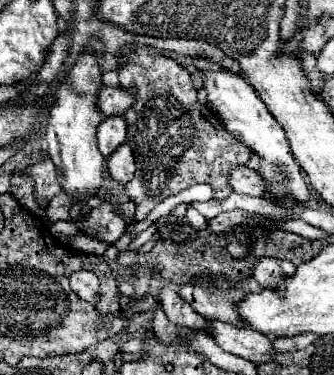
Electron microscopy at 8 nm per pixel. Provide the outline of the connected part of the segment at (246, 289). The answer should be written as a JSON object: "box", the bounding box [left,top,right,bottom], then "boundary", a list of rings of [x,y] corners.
{"box":[180,279,260,327],"boundary":[[[256,279],[240,281],[240,285],[236,285],[236,289],[230,289],[226,295],[224,293],[210,295],[206,289],[194,287],[188,283],[188,285],[180,287],[180,297],[188,305],[192,305],[192,309],[196,313],[200,313],[206,319],[218,319],[218,321],[230,323],[234,327],[246,327],[246,323],[240,319],[236,303],[242,301],[244,295],[248,295],[252,291],[260,291],[260,285]]]}

